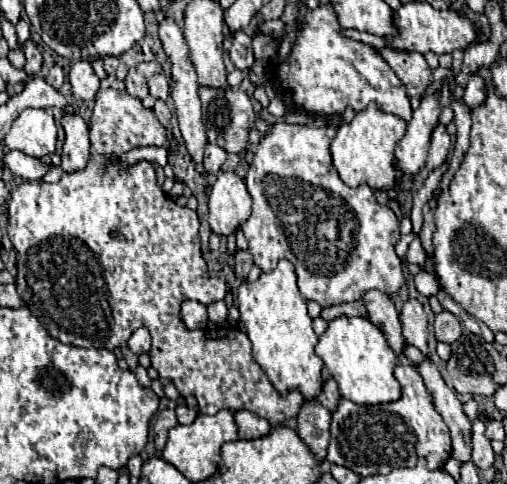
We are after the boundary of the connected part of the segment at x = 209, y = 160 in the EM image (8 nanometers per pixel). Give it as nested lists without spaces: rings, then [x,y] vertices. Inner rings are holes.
[[[206,144],[206,148],[204,148],[204,162],[202,164],[204,164],[204,170],[208,174],[216,174],[220,170],[220,166],[224,164],[224,160],[226,160],[226,152],[220,146]]]

